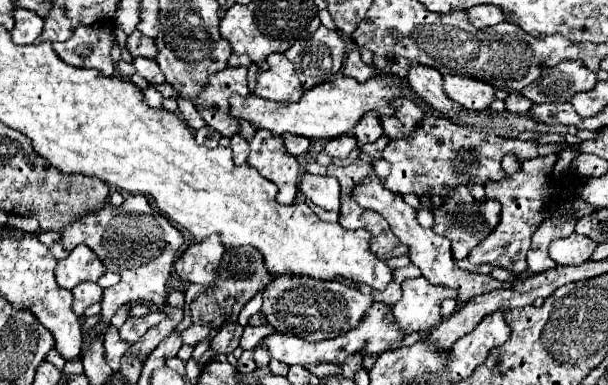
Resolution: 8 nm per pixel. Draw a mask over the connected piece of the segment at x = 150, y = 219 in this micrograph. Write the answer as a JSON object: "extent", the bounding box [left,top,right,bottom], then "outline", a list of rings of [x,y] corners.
{"extent":[60,195,184,331],"outline":[[[128,195],[120,207],[106,203],[102,209],[76,219],[72,225],[66,225],[60,231],[60,243],[66,251],[72,251],[80,243],[90,247],[108,271],[120,275],[120,283],[104,291],[102,321],[96,327],[96,331],[100,331],[102,327],[108,327],[110,317],[116,313],[116,309],[128,301],[146,301],[154,303],[156,307],[162,307],[166,303],[166,281],[170,277],[174,257],[184,243],[184,237],[176,227],[170,225],[166,217],[162,217],[148,205],[146,197]]]}

